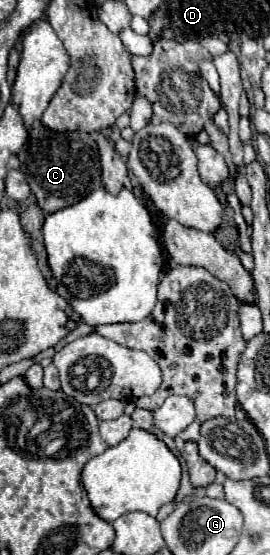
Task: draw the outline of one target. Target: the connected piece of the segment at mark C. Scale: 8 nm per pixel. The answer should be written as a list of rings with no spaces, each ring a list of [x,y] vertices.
[[[37,120],[29,130],[29,140],[17,156],[45,214],[71,206],[101,186],[99,150],[93,136],[87,132],[53,132]]]

